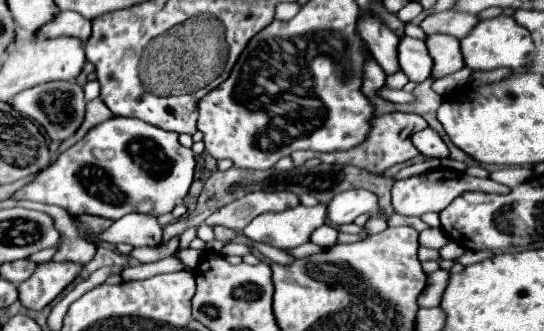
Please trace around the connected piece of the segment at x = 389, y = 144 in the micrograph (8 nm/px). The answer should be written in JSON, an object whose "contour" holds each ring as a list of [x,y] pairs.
{"contour":[[[387,113],[387,115],[377,115],[371,119],[371,131],[363,143],[349,151],[333,151],[333,153],[317,153],[317,151],[295,151],[291,155],[295,165],[303,165],[307,159],[317,157],[323,163],[353,163],[361,169],[373,171],[373,173],[383,173],[395,163],[403,163],[407,159],[413,159],[419,155],[419,151],[411,143],[411,135],[415,131],[421,131],[427,127],[425,119],[421,115],[411,115],[411,113]]]}

